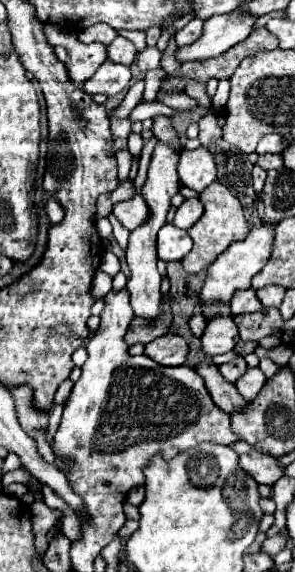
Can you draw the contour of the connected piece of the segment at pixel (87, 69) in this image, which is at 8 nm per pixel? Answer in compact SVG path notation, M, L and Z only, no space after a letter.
M44 25L44 33L50 43L58 43L68 49L68 61L66 61L68 75L72 77L72 81L80 85L86 81L86 77L94 75L94 71L108 59L106 55L108 47L104 43L84 45L78 41L74 33L62 31L58 29L58 25Z

